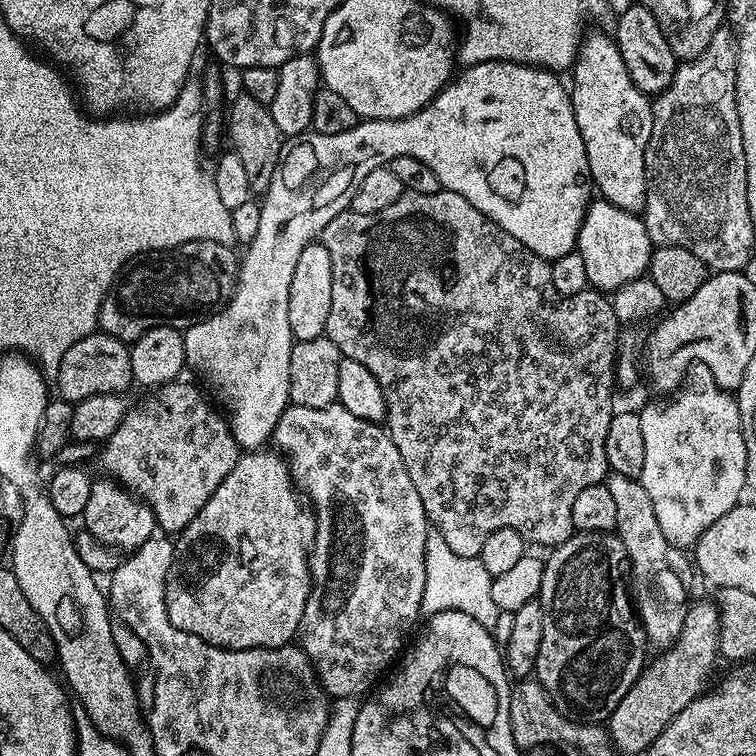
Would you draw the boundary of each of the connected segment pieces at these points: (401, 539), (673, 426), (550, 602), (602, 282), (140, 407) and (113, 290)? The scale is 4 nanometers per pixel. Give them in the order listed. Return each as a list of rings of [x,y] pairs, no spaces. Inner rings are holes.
[[[339,402],[321,408],[289,403],[274,426],[271,443],[286,457],[297,489],[306,500],[308,495],[307,503],[316,516],[316,537],[308,554],[312,589],[302,614],[299,647],[310,658],[329,697],[359,697],[389,671],[409,639],[408,631],[417,627],[416,619],[422,616],[428,515],[387,427],[350,414]]]
[[[703,366],[689,371],[675,394],[656,399],[660,400],[639,409],[646,463],[638,479],[646,494],[650,494],[662,534],[666,534],[674,546],[688,550],[698,542],[703,532],[710,530],[710,526],[722,518],[722,514],[741,503],[743,496],[740,495],[746,492],[746,442],[740,429],[740,411],[735,395],[729,389],[716,385],[712,373]]]
[[[610,531],[576,532],[566,542],[551,549],[544,560],[538,597],[542,606],[542,646],[538,646],[534,676],[546,694],[550,694],[559,712],[581,720],[583,724],[604,724],[608,721],[614,706],[622,702],[626,690],[634,686],[646,667],[646,637],[626,583],[627,559],[624,544],[615,531]]]
[[[603,198],[593,199],[589,203],[580,227],[580,237],[576,239],[576,248],[586,266],[586,278],[589,285],[605,294],[612,294],[617,288],[626,286],[628,282],[634,282],[635,279],[643,277],[647,273],[648,263],[654,251],[652,239],[648,237],[643,219],[637,213],[622,210]]]
[[[180,383],[159,385],[141,404],[133,403],[122,422],[118,422],[118,430],[114,430],[114,434],[110,434],[110,438],[103,441],[98,452],[100,468],[104,471],[101,473],[148,504],[159,531],[164,534],[179,534],[194,519],[198,510],[206,506],[210,494],[214,494],[214,490],[222,486],[222,478],[226,478],[226,474],[234,470],[242,454],[227,419],[217,411],[213,401],[208,401],[194,385]]]
[[[195,240],[157,252],[141,252],[128,261],[102,298],[98,317],[99,331],[125,342],[136,340],[154,326],[186,329],[196,321],[212,315],[232,296],[230,286],[222,288],[222,274],[214,258],[220,256],[222,244]]]

